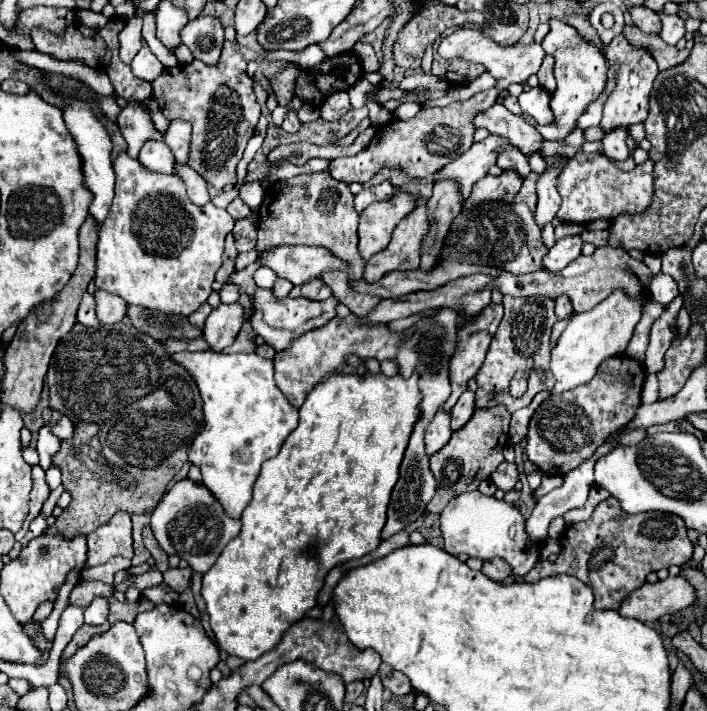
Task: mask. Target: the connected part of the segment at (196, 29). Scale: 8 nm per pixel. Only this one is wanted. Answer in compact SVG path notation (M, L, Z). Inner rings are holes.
M200 15L198 19L186 23L180 37L182 43L192 51L194 59L212 65L218 61L224 45L224 25L218 17Z

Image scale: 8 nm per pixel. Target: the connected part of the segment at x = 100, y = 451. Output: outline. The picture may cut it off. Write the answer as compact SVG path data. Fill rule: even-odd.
M122 321L112 327L100 325L98 329L76 323L74 329L60 339L46 379L50 387L50 407L74 421L76 435L70 443L62 443L52 459L54 465L62 469L62 485L72 493L72 503L44 535L50 533L72 539L96 531L96 527L108 523L118 511L138 515L152 513L156 501L160 501L168 483L188 459L192 439L204 429L202 399L188 371L170 361L170 355L156 339L142 331L138 333L130 323Z

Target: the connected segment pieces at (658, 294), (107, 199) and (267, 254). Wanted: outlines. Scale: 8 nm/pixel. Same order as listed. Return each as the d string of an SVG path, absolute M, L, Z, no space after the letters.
M656 275L652 281L650 281L650 295L654 301L662 303L662 305L668 305L676 295L678 295L678 287L676 287L676 281L670 277L670 275Z
M60 89L64 93L66 107L64 107L64 121L70 129L70 133L74 135L76 143L78 143L78 151L82 157L82 171L84 171L84 185L94 193L94 201L90 205L90 215L96 217L96 223L104 223L104 219L108 217L110 205L112 205L112 195L114 195L114 169L112 169L112 161L110 161L110 137L106 133L106 129L102 127L102 123L98 123L98 119L94 117L94 113L90 111L90 107L82 101L72 99L70 91Z
M280 245L270 251L262 251L260 257L262 265L274 269L280 277L292 281L294 285L306 283L332 267L340 271L348 271L348 263L336 259L332 251L324 251L324 247L290 247Z

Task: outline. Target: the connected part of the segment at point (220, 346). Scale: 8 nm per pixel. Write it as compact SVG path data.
M238 303L232 305L218 305L206 319L206 325L202 329L204 341L210 345L212 351L224 351L228 349L244 321L244 309Z

